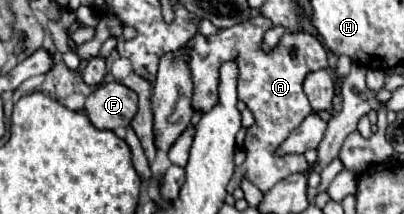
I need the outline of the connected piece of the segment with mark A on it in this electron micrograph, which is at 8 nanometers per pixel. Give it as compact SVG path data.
M256 16L248 22L236 24L232 28L224 28L222 32L214 36L200 36L196 34L188 46L192 46L190 54L190 70L192 70L192 80L194 80L194 96L192 96L192 106L208 112L216 104L216 86L218 86L218 68L226 60L236 60L240 68L238 76L238 98L246 102L250 112L256 118L256 124L248 128L246 142L244 142L244 152L246 152L246 162L236 168L232 182L228 184L228 192L232 194L240 186L240 176L246 174L248 180L260 188L262 192L268 192L276 182L284 180L286 176L308 170L308 162L302 154L288 154L288 156L274 156L274 150L278 144L296 128L300 122L312 114L312 108L308 104L308 98L302 90L302 82L308 72L326 68L328 52L320 44L320 40L308 32L286 32L284 38L280 40L278 48L274 48L270 54L264 54L260 50L260 42L264 32L272 26L268 18Z

